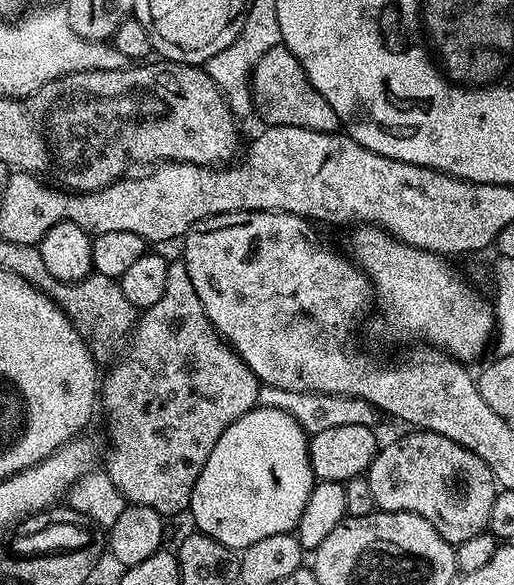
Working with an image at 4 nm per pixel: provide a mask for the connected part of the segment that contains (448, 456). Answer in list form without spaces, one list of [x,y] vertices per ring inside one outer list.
[[[412,431],[409,434],[409,437],[400,437],[397,441],[390,442],[385,449],[383,446],[370,463],[366,476],[377,510],[418,515],[432,524],[434,531],[438,531],[438,535],[442,535],[442,539],[446,539],[454,547],[485,532],[490,519],[490,507],[494,507],[498,492],[490,467],[486,467],[486,463],[482,463],[478,455],[442,435],[427,431]]]

